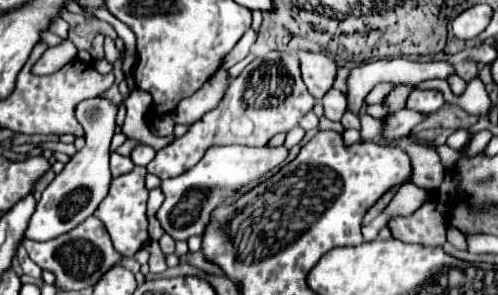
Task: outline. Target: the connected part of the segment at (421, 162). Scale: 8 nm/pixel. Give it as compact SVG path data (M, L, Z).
M406 138L384 142L384 144L400 144L404 150L408 150L408 154L412 158L412 168L414 168L412 182L416 186L428 188L432 192L436 192L442 186L444 166L442 166L440 156L438 156L438 152L434 148L418 148L416 144L412 144Z

